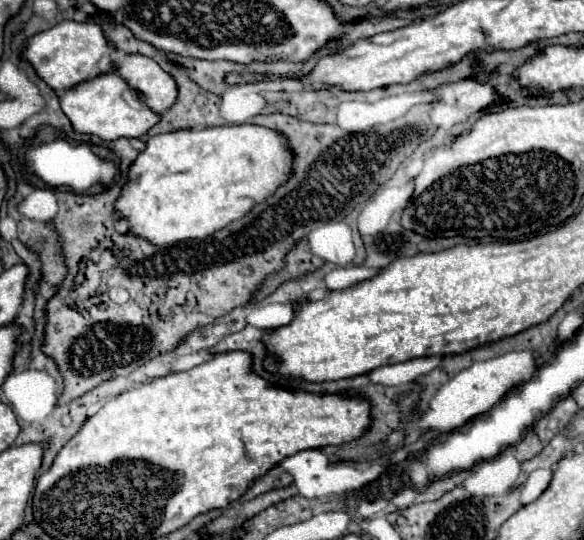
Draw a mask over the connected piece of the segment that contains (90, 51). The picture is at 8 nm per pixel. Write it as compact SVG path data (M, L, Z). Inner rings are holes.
M63 20L51 26L49 30L31 36L25 44L21 58L27 60L37 72L37 76L59 94L83 80L89 80L91 76L111 72L111 52L113 46L107 40L103 40L103 30L97 24Z

